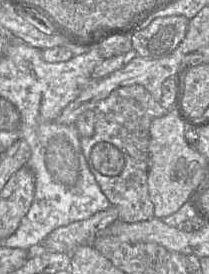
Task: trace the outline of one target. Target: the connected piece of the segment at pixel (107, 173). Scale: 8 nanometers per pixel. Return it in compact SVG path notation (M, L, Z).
M129 85L112 92L108 98L94 108L95 129L91 137L81 137L80 144L90 171L95 177L101 191L118 210L119 220L136 223L154 218L154 205L148 192L150 125L156 118L168 113L160 102L141 85Z

